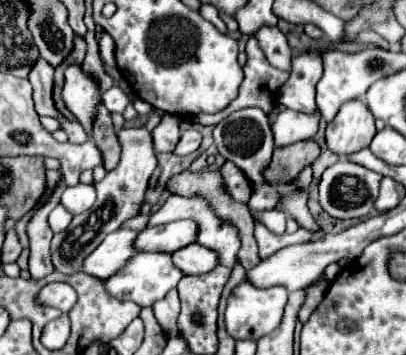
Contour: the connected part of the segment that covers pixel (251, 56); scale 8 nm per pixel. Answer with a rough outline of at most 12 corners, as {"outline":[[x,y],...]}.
{"outline":[[255,37],[247,41],[247,63],[239,95],[215,115],[197,115],[217,125],[245,107],[271,111],[273,97],[289,73],[273,69]]}

